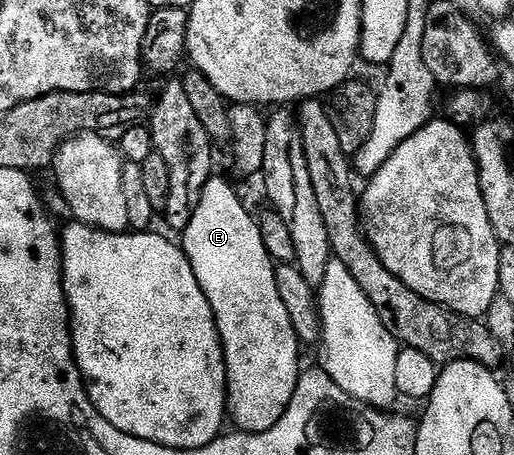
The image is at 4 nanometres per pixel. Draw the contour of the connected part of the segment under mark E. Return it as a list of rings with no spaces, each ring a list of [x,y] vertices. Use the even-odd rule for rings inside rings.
[[[214,175],[205,184],[201,198],[193,206],[191,223],[187,223],[183,237],[185,254],[195,271],[195,279],[199,279],[199,287],[203,287],[203,295],[207,295],[207,303],[221,336],[221,350],[225,352],[228,416],[237,424],[234,426],[240,432],[251,434],[267,431],[279,423],[291,403],[291,395],[295,395],[297,380],[303,372],[303,346],[295,335],[295,327],[291,327],[291,315],[287,315],[283,299],[279,299],[275,262],[263,245],[258,222],[245,210],[236,191],[220,175]]]

